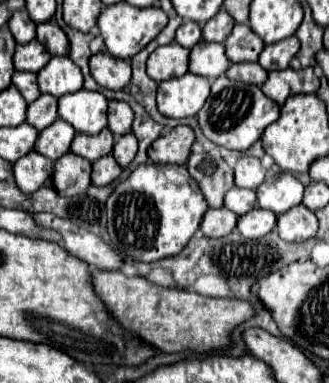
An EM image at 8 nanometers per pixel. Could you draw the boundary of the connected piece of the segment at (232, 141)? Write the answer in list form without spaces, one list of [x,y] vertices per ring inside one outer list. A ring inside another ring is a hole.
[[[220,75],[212,83],[208,101],[198,111],[198,125],[212,143],[234,151],[246,151],[260,139],[262,131],[278,117],[280,117],[280,105],[268,99],[258,85],[232,81],[226,75]]]

